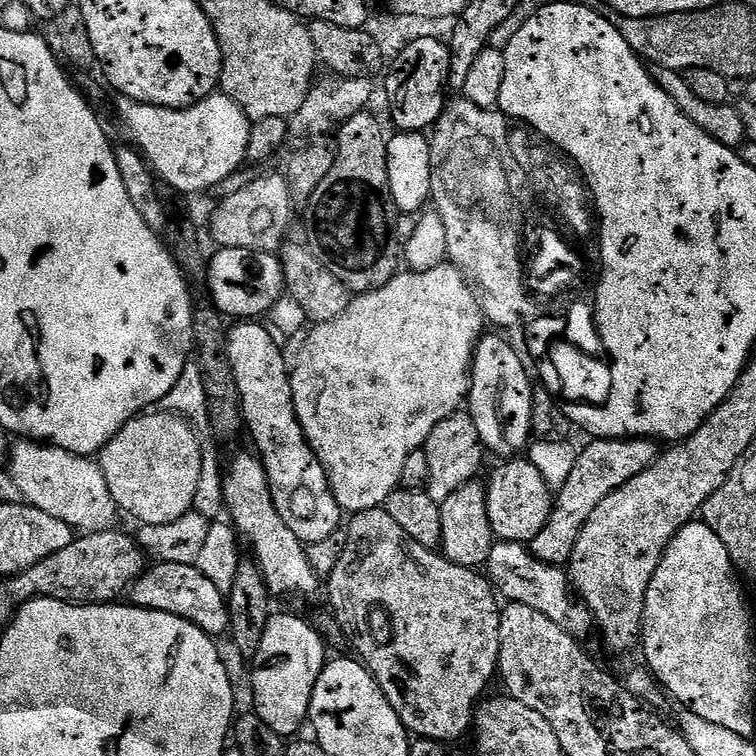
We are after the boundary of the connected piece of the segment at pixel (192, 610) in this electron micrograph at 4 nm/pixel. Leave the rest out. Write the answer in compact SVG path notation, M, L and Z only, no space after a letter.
M156 562L152 565L139 576L130 589L130 600L135 607L158 610L160 614L174 614L177 620L188 620L213 638L220 638L223 632L225 635L229 631L232 614L228 609L226 593L218 590L195 564L174 565Z

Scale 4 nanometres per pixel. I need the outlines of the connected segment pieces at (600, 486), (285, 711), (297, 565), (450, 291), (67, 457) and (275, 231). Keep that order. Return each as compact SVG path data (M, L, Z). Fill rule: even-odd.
M596 438L588 443L592 444L579 449L574 471L570 478L566 478L566 486L555 493L546 526L542 526L530 542L532 553L547 564L567 565L574 554L578 534L582 534L582 526L586 526L590 514L594 514L598 502L614 494L614 490L630 482L630 478L642 474L642 470L651 466L658 455L657 445L648 438Z
M273 618L266 626L266 638L262 638L262 646L258 646L254 661L256 669L252 672L252 696L256 699L254 712L266 726L270 726L270 730L282 737L295 737L303 724L305 727L314 686L326 663L323 646L315 627L304 628L300 620Z
M249 452L238 453L229 464L227 461L223 473L224 507L227 515L232 515L231 523L242 537L243 543L252 547L251 555L272 593L277 597L312 596L319 588L321 591L321 577L317 576L308 561L308 549L304 541L296 537L294 530L290 530L286 522L282 522L274 506L264 463L260 461L259 455Z
M443 262L425 272L413 270L397 272L393 280L386 282L386 286L373 292L359 293L352 299L350 306L346 306L346 310L342 310L342 314L338 314L338 318L325 324L316 324L313 332L307 333L306 350L290 372L294 410L298 414L298 422L306 434L314 454L328 471L328 481L334 498L345 513L355 514L387 505L390 494L400 487L402 465L406 462L406 454L414 454L414 450L423 448L424 443L430 438L434 426L438 426L438 422L450 418L465 403L472 370L472 357L476 354L476 346L480 343L485 328L486 321L473 285L455 264Z
M17 439L10 448L10 459L6 467L12 473L18 490L22 490L24 503L51 514L54 518L62 518L73 530L81 533L106 532L117 527L118 509L110 494L110 486L106 484L106 474L102 474L99 463L86 456L76 456L61 448L53 448L51 444L41 444L35 440Z
M257 175L249 184L242 186L242 190L223 197L219 202L221 204L212 212L210 231L220 248L279 253L294 211L290 186L283 175Z

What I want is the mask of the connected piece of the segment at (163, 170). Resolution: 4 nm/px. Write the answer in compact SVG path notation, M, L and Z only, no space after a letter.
M213 94L204 100L197 100L195 104L190 105L188 108L163 108L162 106L154 106L153 104L143 104L137 100L130 100L127 98L121 99L120 104L120 120L124 123L124 128L128 131L128 136L133 145L138 149L141 156L148 161L149 166L152 167L152 171L156 173L157 177L161 181L164 180L172 188L177 188L180 192L204 192L207 188L215 189L219 185L221 180L230 178L230 174L241 171L242 165L240 163L245 163L246 156L242 149L245 147L246 133L250 128L250 121L247 114L244 113L243 109L239 105L235 104L230 97L223 94Z

